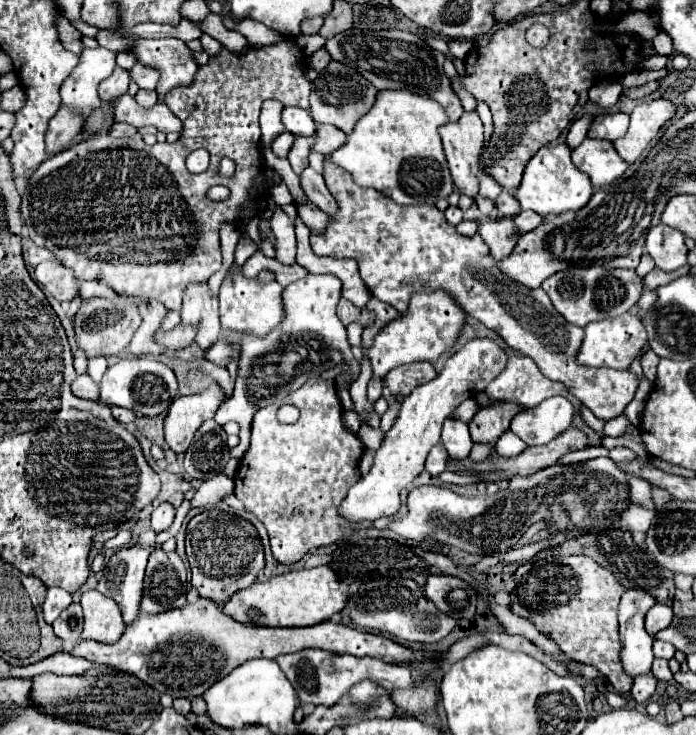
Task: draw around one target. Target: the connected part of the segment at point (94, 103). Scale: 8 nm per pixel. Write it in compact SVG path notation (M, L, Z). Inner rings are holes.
M84 47L78 67L62 83L62 103L80 113L90 113L100 107L102 101L96 87L116 67L116 55L118 53L104 47Z

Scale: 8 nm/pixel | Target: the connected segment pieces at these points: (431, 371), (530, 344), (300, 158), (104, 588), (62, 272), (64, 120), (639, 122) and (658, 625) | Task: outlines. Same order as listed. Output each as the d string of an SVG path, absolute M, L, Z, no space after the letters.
M418 361L418 363L408 363L408 365L400 365L396 369L392 369L386 375L386 385L388 389L398 395L410 395L410 391L414 387L418 387L420 383L426 383L430 379L434 379L436 369L432 363L428 361Z
M330 155L324 159L324 179L334 195L338 199L338 215L328 221L328 227L324 233L310 233L310 245L316 255L328 255L328 257L348 257L356 259L360 265L360 277L368 291L376 295L382 303L392 305L398 313L406 311L410 295L414 291L436 291L444 289L450 291L450 297L472 317L476 317L480 323L484 323L488 329L496 331L510 349L516 349L518 353L534 359L534 363L540 367L540 371L552 379L562 383L570 395L574 395L580 403L584 403L598 419L610 421L624 413L626 405L634 399L634 393L638 389L640 379L632 371L614 371L608 367L582 367L576 363L576 337L584 335L582 327L574 327L572 323L566 323L558 311L554 311L550 297L542 289L530 289L522 287L520 283L514 283L508 275L502 275L498 261L490 259L490 247L486 247L484 239L476 233L474 237L464 237L456 231L456 227L448 225L442 211L436 209L436 205L418 205L418 207L400 207L392 199L386 199L380 191L374 189L362 189L352 181L352 175L338 167L336 163L330 163Z
M296 137L288 153L288 161L296 173L302 173L308 167L308 155L314 143L316 143L316 137Z
M152 529L144 531L140 537L138 537L138 545L130 547L130 549L122 549L118 551L108 563L106 563L106 569L102 571L102 579L98 581L98 591L110 599L114 599L122 611L122 617L124 617L124 623L130 625L138 619L140 615L140 601L142 601L142 589L144 589L144 569L146 569L146 563L148 563L148 555L156 549L152 545L152 541L156 539L156 533Z
M56 257L42 261L34 269L36 281L50 291L58 301L72 301L78 297L78 279L72 269L64 267Z
M60 105L58 113L52 117L46 131L46 149L48 155L60 153L72 145L74 137L84 129L84 115L73 112Z
M668 99L638 103L630 115L628 133L614 141L614 147L620 153L620 157L628 163L634 163L646 149L646 145L656 137L660 127L674 117L674 113L676 105Z
M656 603L646 615L646 631L654 637L654 633L666 629L670 621L672 621L672 607L664 603Z

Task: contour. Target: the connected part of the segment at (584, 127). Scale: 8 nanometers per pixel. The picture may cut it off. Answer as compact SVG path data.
M584 115L582 119L578 119L578 121L574 121L574 123L572 123L572 127L570 127L568 135L566 135L566 143L568 143L568 147L570 147L570 149L578 147L578 145L586 139L592 119L594 119L592 115Z

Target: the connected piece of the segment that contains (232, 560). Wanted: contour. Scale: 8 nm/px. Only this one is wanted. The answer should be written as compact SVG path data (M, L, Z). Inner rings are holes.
M208 509L194 517L186 529L186 555L192 567L192 587L200 597L214 599L218 603L228 601L238 589L246 589L256 581L260 569L264 569L264 547L256 527L244 517L224 513L220 509ZM200 515L210 515L210 529L202 525Z

